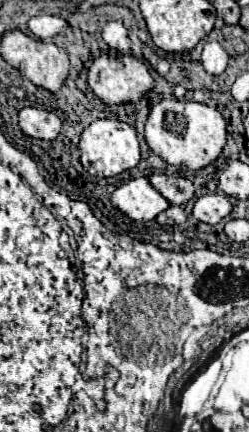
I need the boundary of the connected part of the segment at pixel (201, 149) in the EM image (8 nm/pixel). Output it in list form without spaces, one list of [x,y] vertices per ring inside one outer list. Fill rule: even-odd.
[[[161,99],[149,111],[145,123],[145,141],[151,147],[151,151],[165,159],[167,163],[187,169],[201,169],[215,161],[225,147],[227,141],[225,119],[217,109],[205,103]]]

